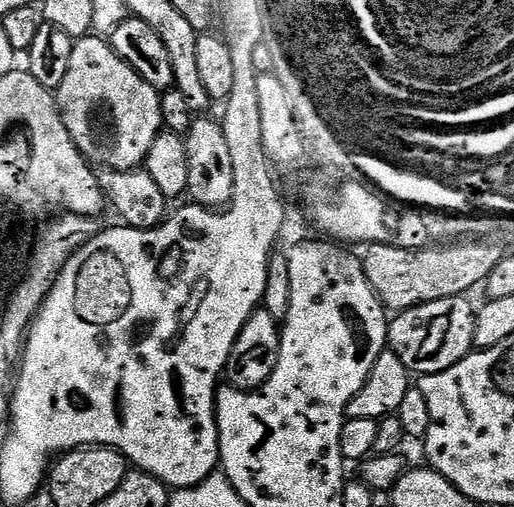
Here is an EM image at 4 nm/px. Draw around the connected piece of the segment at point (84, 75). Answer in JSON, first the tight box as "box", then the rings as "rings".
{"box":[56,34,164,172],"rings":[[[98,34],[74,41],[68,74],[56,90],[56,103],[72,142],[91,165],[106,170],[129,172],[145,165],[152,142],[164,128],[160,94]]]}

